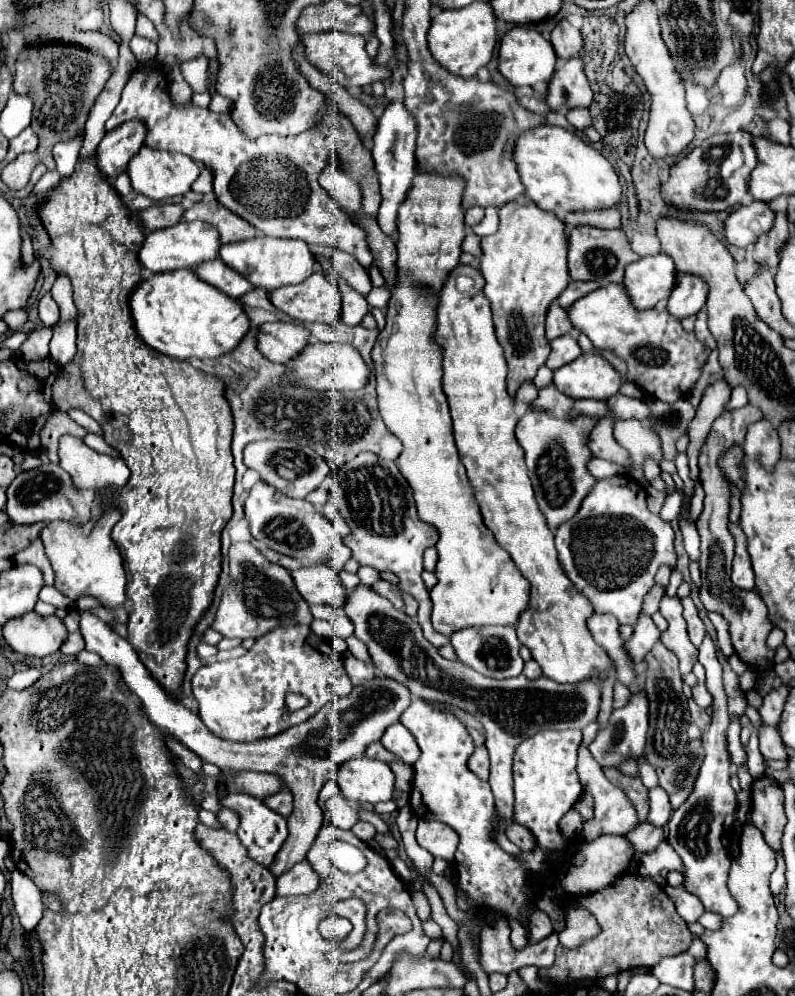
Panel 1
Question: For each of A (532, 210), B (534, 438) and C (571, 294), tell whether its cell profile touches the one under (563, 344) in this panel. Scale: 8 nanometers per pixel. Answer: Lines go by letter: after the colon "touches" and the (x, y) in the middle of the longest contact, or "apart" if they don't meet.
A: touches (549, 352)
B: apart
C: apart

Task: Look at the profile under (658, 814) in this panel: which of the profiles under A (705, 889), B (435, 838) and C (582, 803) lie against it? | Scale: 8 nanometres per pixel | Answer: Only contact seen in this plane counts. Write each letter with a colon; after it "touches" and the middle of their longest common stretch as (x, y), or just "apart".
A: touches (669, 818)
B: apart
C: apart

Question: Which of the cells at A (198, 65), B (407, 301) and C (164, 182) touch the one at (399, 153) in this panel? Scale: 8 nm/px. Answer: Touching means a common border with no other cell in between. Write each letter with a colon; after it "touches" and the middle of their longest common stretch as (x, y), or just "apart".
A: apart
B: touches (403, 200)
C: apart

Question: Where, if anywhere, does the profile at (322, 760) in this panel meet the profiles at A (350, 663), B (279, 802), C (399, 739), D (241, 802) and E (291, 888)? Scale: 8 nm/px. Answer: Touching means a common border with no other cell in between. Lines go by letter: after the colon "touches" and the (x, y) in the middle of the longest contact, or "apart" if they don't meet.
A: touches (363, 682)
B: touches (293, 801)
C: touches (387, 728)
D: touches (282, 843)
E: touches (291, 868)

